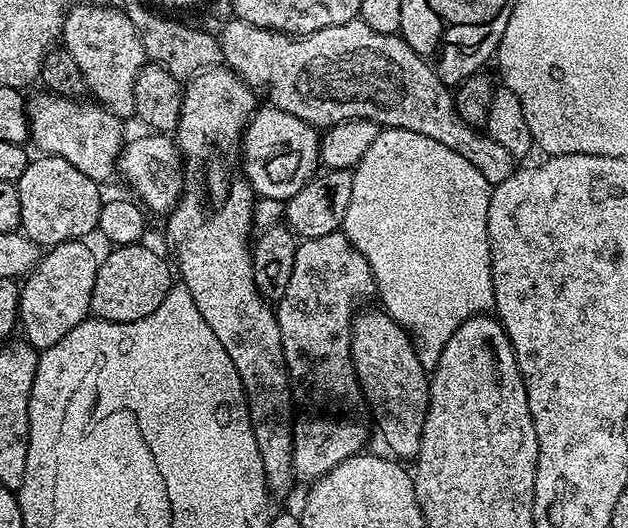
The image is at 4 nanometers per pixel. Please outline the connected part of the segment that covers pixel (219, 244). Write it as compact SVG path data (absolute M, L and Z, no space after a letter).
M210 68L202 70L200 74L193 75L184 83L183 93L181 95L181 119L177 122L175 131L175 145L183 159L183 189L181 198L176 206L169 211L165 226L165 234L169 237L169 246L173 249L173 254L177 257L178 266L175 266L176 273L179 275L180 285L191 292L191 300L195 300L195 308L199 308L203 320L207 320L207 325L211 327L211 332L215 332L215 337L219 339L219 344L231 356L231 364L235 364L235 372L239 372L239 380L243 384L245 399L249 405L249 415L251 416L251 428L255 432L255 444L259 444L259 456L263 459L263 472L265 473L265 486L269 489L270 495L274 499L285 498L293 490L295 479L293 476L293 419L295 417L295 403L293 401L293 387L289 384L289 373L285 363L285 353L283 352L283 340L279 336L279 324L274 307L265 301L263 296L255 288L255 276L253 275L253 252L251 249L251 235L253 230L253 201L255 195L253 187L250 186L247 179L244 178L239 166L239 147L243 141L245 129L249 126L249 121L259 109L258 95L245 83L239 75L234 74L228 68Z

